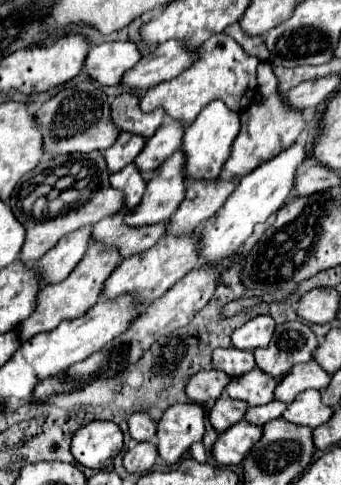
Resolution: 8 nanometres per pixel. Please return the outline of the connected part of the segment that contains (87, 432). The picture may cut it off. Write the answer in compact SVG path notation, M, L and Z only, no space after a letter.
M93 420L83 424L71 442L75 462L87 468L109 468L113 458L123 450L123 432L115 422Z

